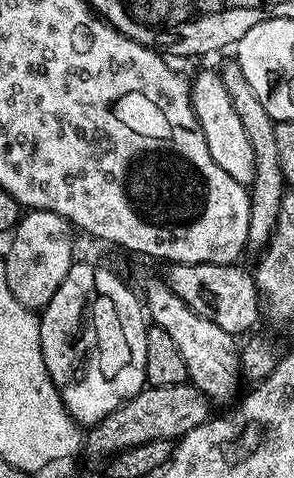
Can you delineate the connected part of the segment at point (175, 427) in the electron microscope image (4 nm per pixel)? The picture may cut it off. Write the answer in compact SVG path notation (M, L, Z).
M187 383L160 388L147 386L87 430L84 451L92 457L102 456L104 459L144 443L174 441L200 427L200 423L210 420L211 416L212 403L195 385Z

